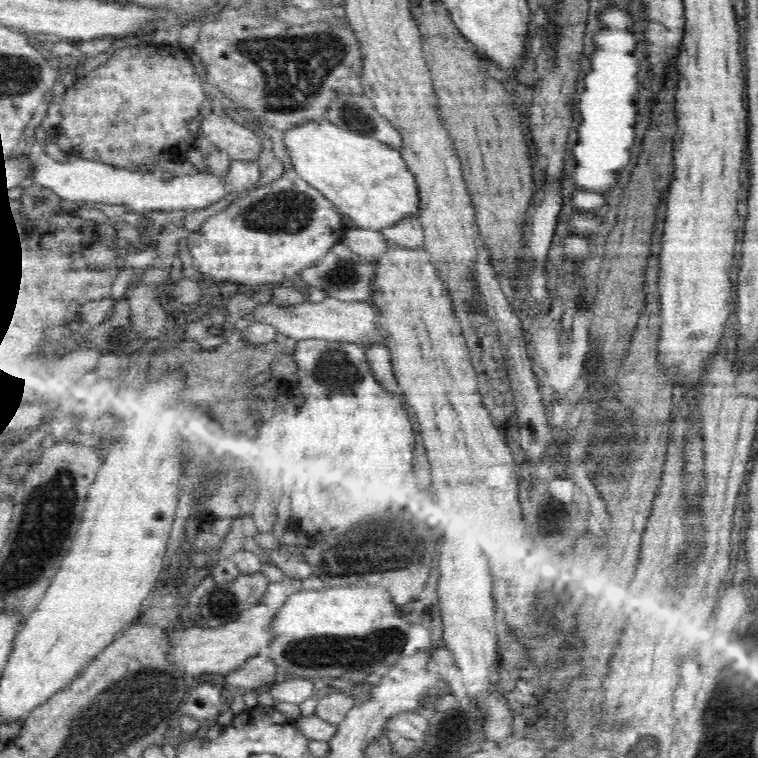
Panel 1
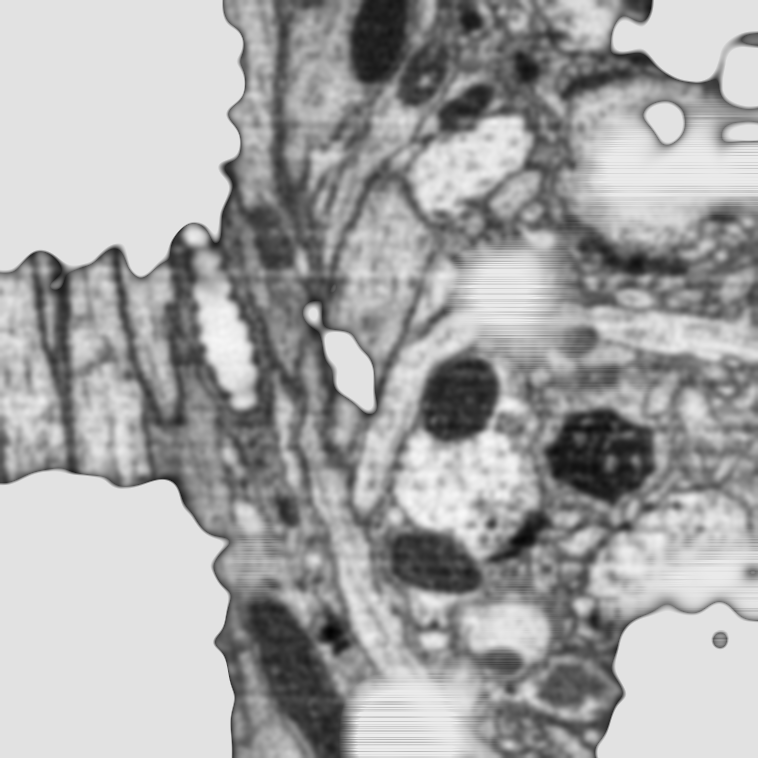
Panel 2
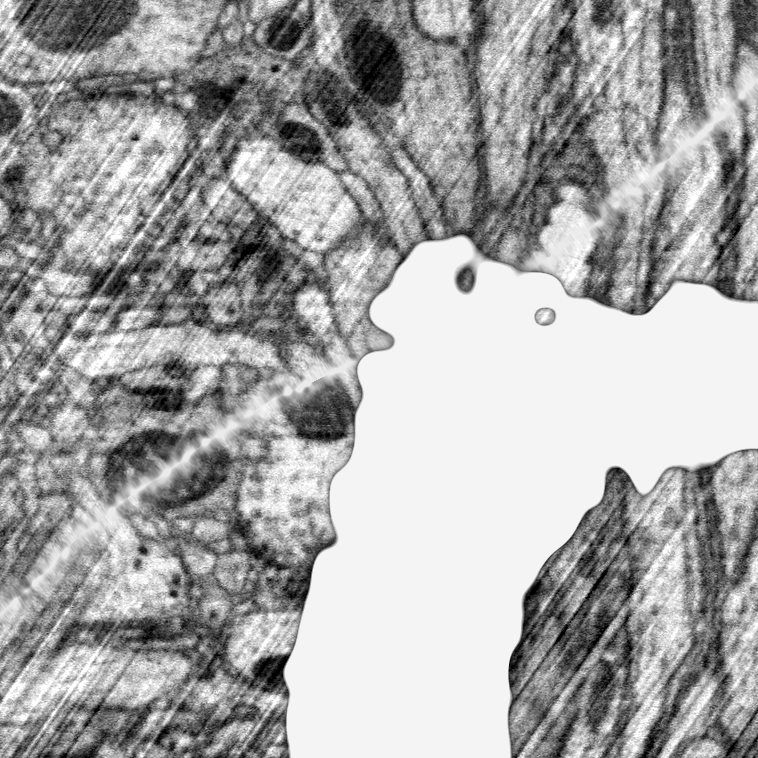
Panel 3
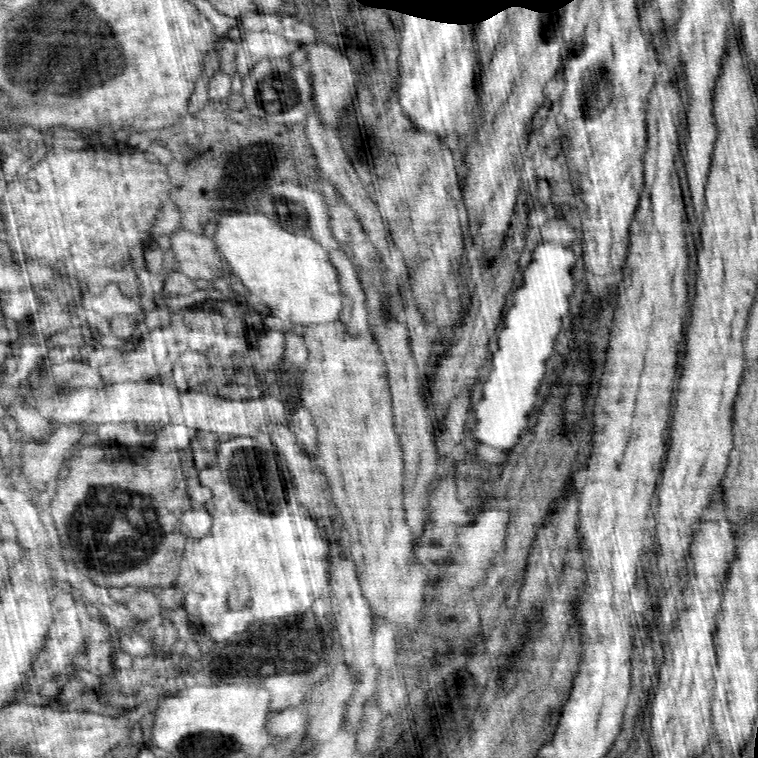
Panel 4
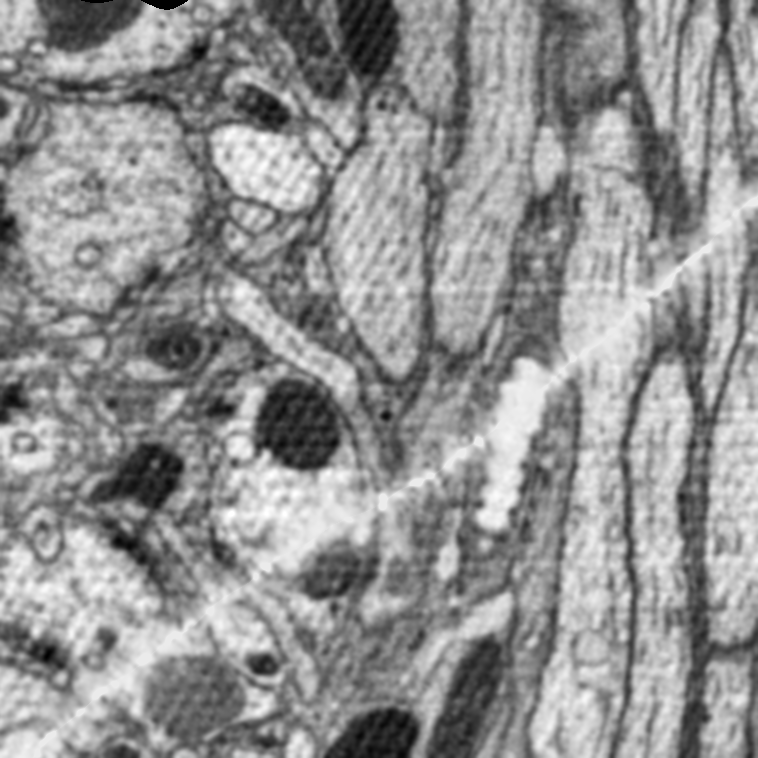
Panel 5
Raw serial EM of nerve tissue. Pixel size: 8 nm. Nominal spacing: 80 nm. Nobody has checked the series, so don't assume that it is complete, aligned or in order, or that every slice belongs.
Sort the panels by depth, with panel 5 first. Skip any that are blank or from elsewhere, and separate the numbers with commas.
5, 2, 3, 4, 1

